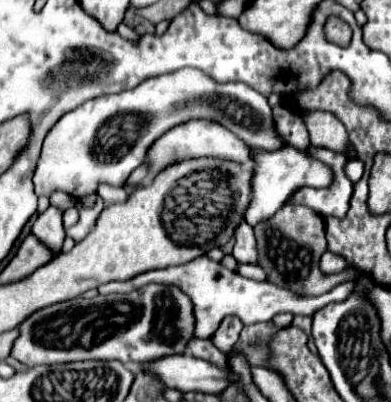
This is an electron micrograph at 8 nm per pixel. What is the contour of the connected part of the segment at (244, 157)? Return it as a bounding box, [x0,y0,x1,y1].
[146,120,254,176]

